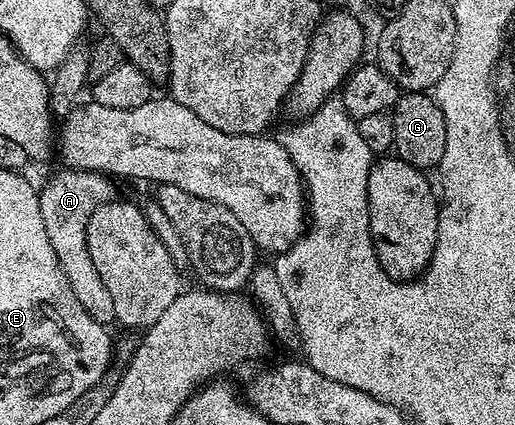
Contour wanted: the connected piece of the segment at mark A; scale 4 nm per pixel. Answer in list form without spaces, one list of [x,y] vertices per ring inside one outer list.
[[[63,169],[45,184],[39,191],[40,211],[46,224],[46,236],[50,236],[50,245],[54,248],[54,256],[58,256],[58,264],[62,264],[62,272],[66,272],[66,280],[70,280],[70,288],[74,288],[74,296],[78,296],[78,304],[90,312],[94,320],[105,324],[116,322],[114,303],[110,292],[106,292],[106,284],[102,284],[102,276],[98,276],[98,268],[94,268],[94,260],[90,260],[90,248],[86,248],[86,232],[94,212],[100,206],[113,201],[111,177],[95,174],[93,170]]]

